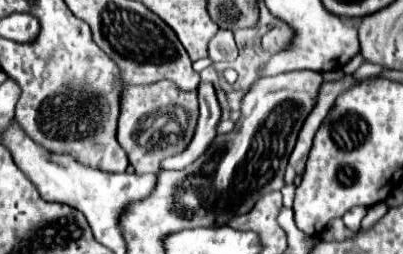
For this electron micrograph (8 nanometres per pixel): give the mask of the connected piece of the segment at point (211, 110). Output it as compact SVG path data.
M199 83L197 87L199 93L199 123L197 123L197 131L193 141L189 143L189 147L163 161L163 169L183 169L189 167L199 155L203 155L203 151L207 151L207 147L211 145L211 139L215 139L217 135L217 125L221 119L221 105L217 101L215 89L211 83Z

